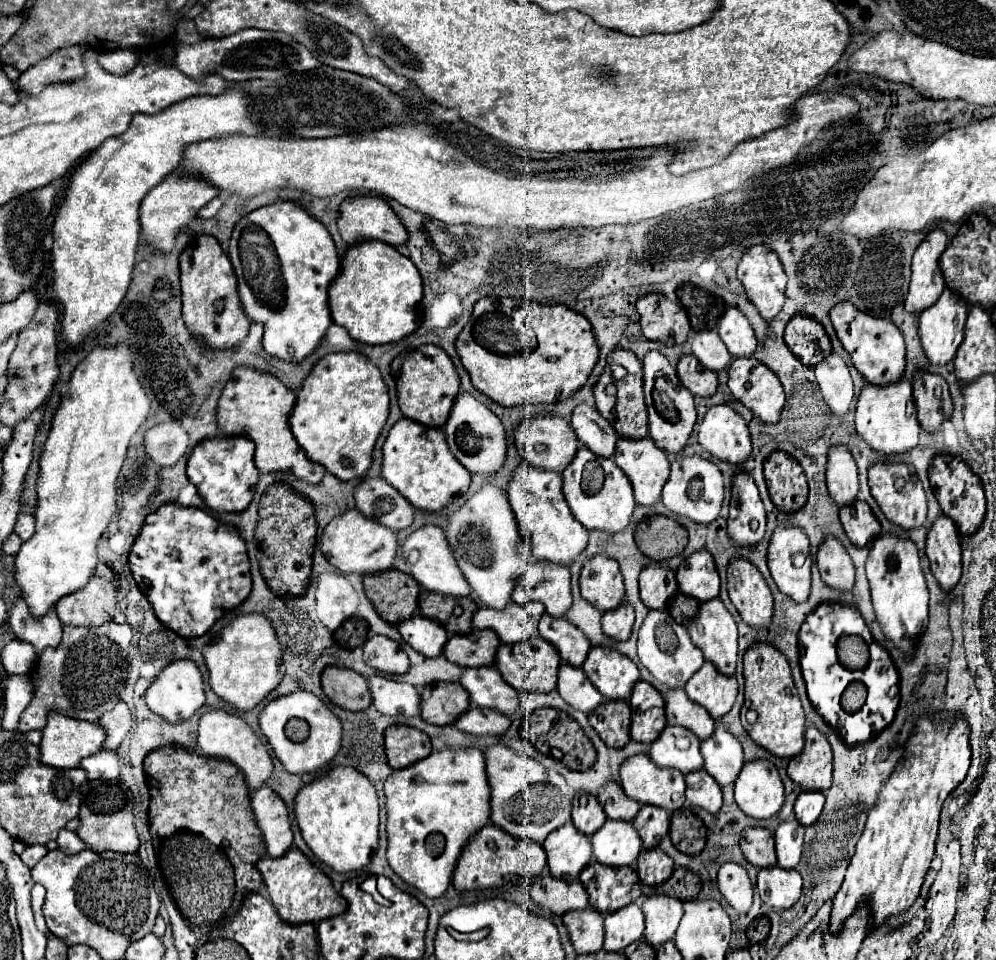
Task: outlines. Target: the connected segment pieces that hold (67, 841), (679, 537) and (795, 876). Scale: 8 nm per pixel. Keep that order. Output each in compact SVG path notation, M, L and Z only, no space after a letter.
M61 829L59 831L59 837L57 837L57 843L61 847L61 851L65 851L67 855L73 855L73 853L79 853L81 849L85 849L87 845L77 837L77 833L73 831L67 831L67 829Z
M649 515L635 527L637 547L653 561L667 561L687 545L687 531L677 521L663 515Z
M777 865L763 867L757 875L761 899L777 911L789 909L801 895L801 875L797 869L785 871Z

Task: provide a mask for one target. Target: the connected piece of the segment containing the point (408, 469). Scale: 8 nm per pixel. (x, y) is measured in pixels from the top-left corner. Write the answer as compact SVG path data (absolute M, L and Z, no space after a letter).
M407 417L399 419L391 427L383 443L381 477L397 491L401 491L401 495L409 499L413 507L425 511L443 509L453 501L455 495L465 493L471 483L471 473L465 471L465 467L461 467L461 463L457 463L457 459L449 451L445 443L445 433L441 429L425 427Z

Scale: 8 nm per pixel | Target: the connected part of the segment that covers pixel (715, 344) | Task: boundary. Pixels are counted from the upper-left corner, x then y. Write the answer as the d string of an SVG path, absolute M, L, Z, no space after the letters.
M717 329L693 331L691 347L693 347L693 355L715 373L721 373L731 363L731 355L725 343L721 341L721 337L717 335Z

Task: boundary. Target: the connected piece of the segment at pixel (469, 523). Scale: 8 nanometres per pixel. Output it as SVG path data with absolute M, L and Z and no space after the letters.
M485 483L465 501L465 505L449 515L445 535L461 573L475 591L475 597L491 609L505 607L511 601L513 587L527 573L531 561L535 560L529 535L523 537L521 529L517 527L517 519L503 489L493 483Z

